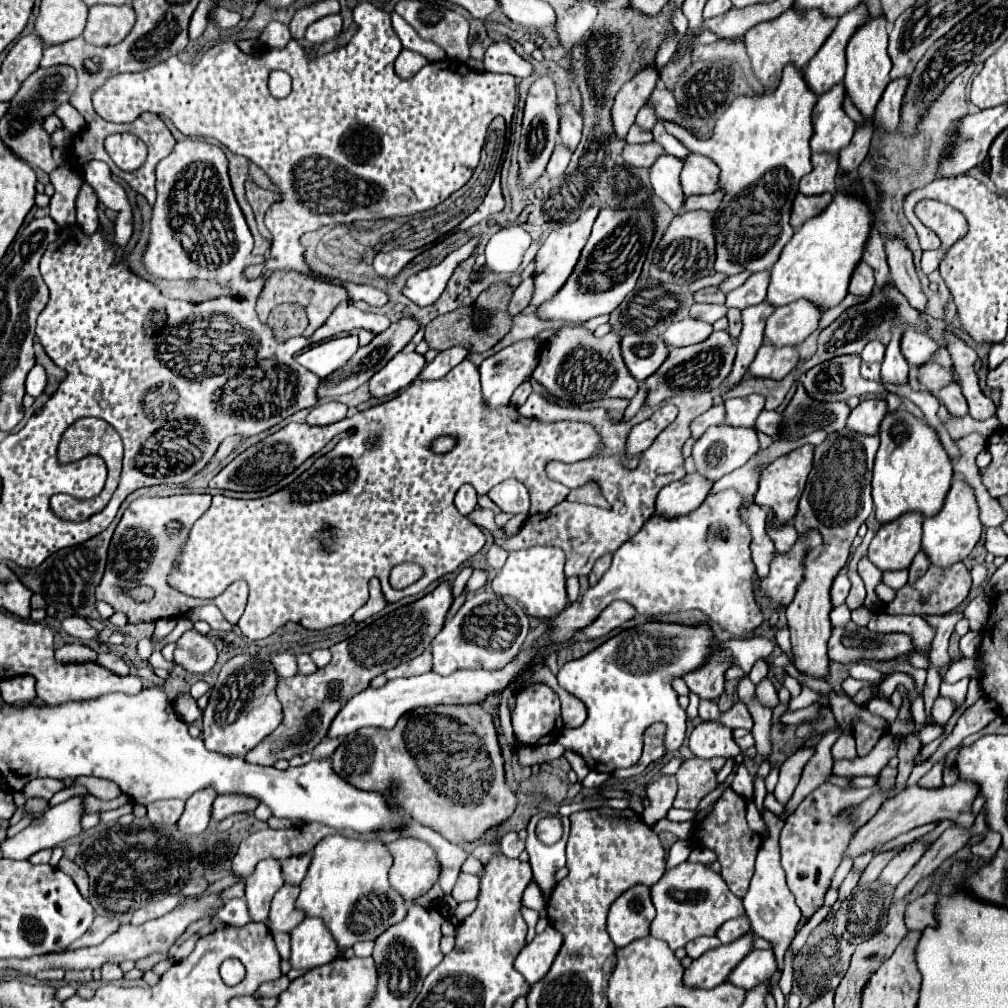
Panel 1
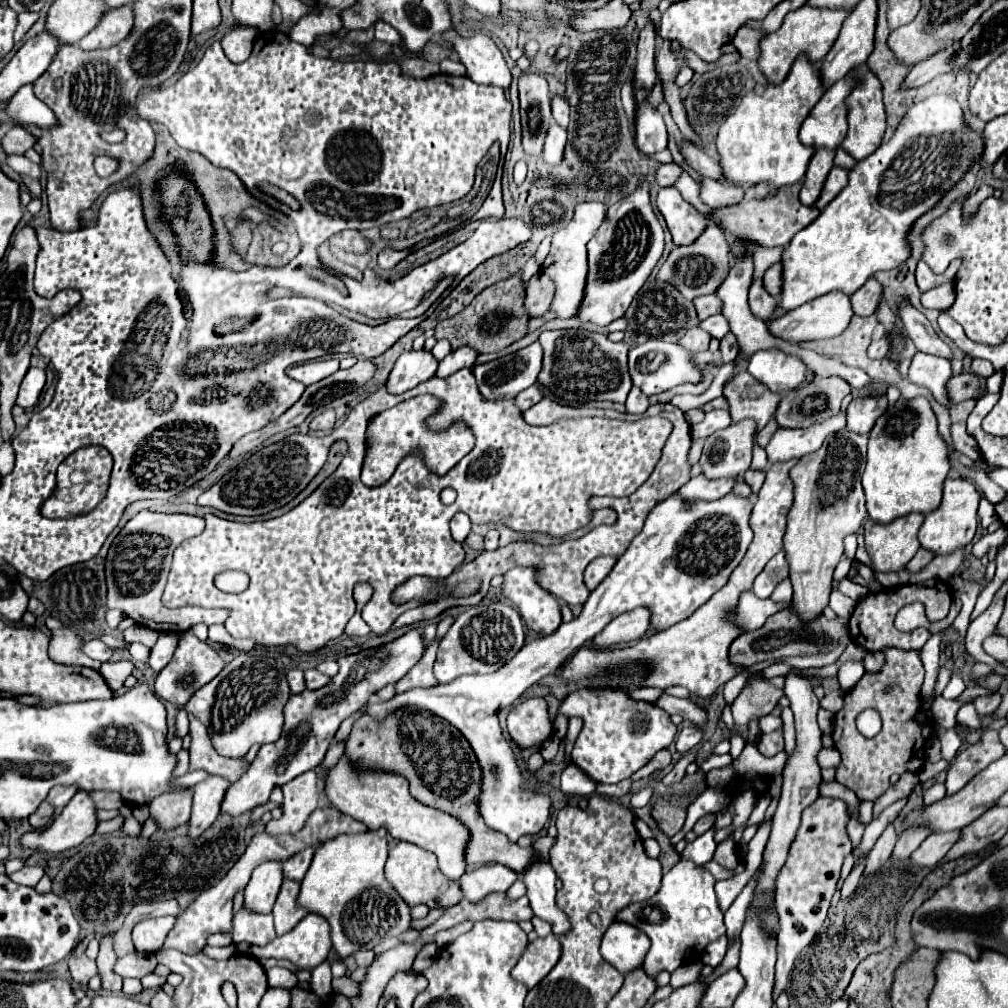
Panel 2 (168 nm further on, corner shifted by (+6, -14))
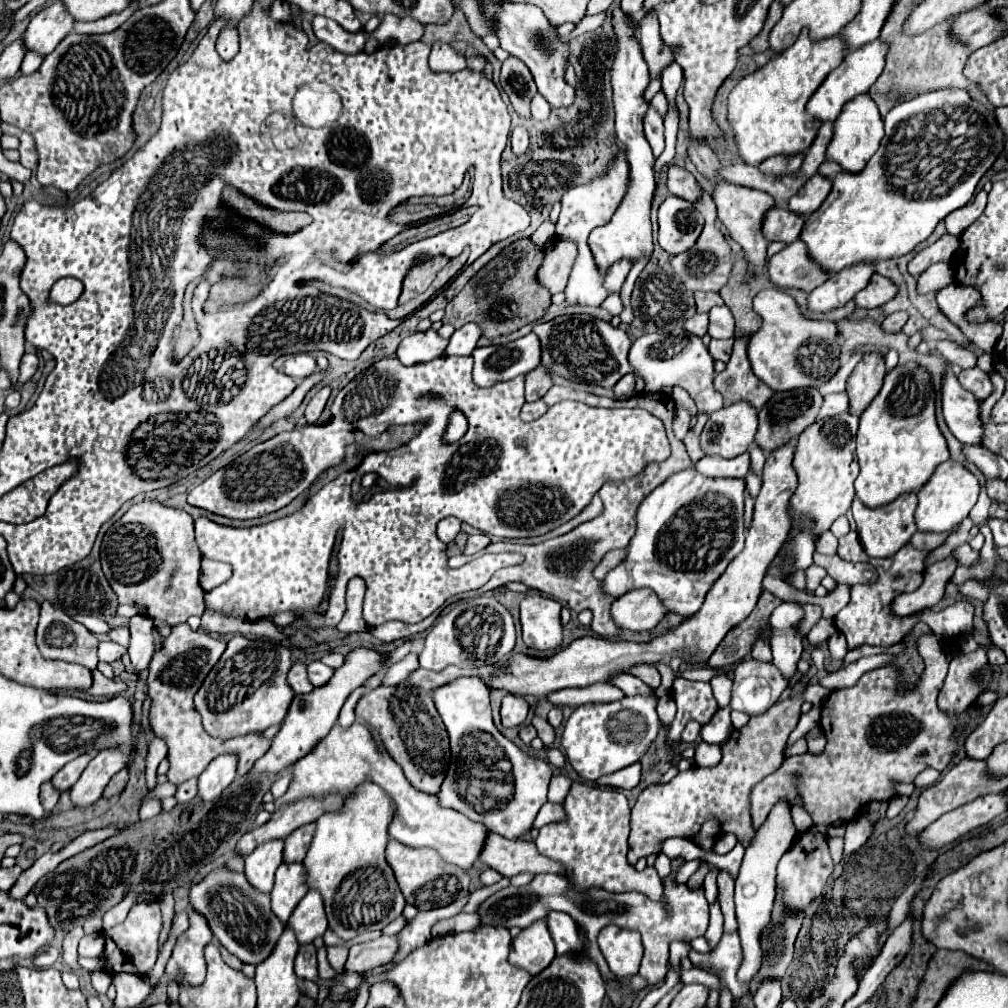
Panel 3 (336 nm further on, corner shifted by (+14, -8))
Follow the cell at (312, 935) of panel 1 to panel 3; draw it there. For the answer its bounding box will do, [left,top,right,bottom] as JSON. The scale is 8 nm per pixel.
[285,891,327,945]

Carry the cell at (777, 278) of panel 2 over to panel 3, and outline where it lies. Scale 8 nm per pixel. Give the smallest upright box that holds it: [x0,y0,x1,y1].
[767,241,829,291]

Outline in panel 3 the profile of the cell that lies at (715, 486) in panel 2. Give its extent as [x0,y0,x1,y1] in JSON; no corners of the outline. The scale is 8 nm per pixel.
[693,453,749,477]

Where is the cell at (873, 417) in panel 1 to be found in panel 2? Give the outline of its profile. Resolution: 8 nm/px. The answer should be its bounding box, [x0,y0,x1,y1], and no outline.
[847,397,887,433]

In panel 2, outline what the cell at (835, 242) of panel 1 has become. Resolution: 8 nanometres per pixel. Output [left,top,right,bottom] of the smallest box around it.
[779,95,983,311]

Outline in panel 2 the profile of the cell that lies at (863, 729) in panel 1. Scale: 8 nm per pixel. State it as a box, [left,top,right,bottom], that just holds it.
[833,651,923,801]

